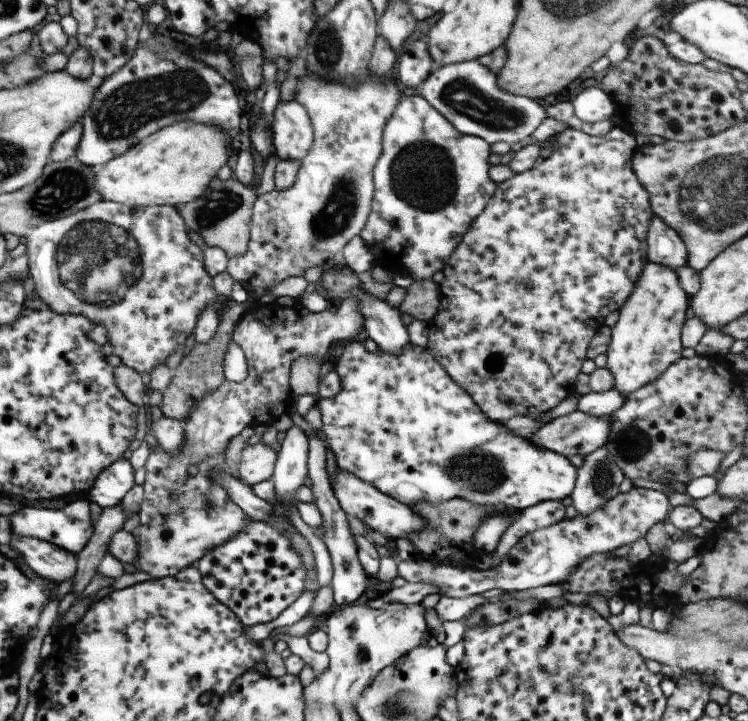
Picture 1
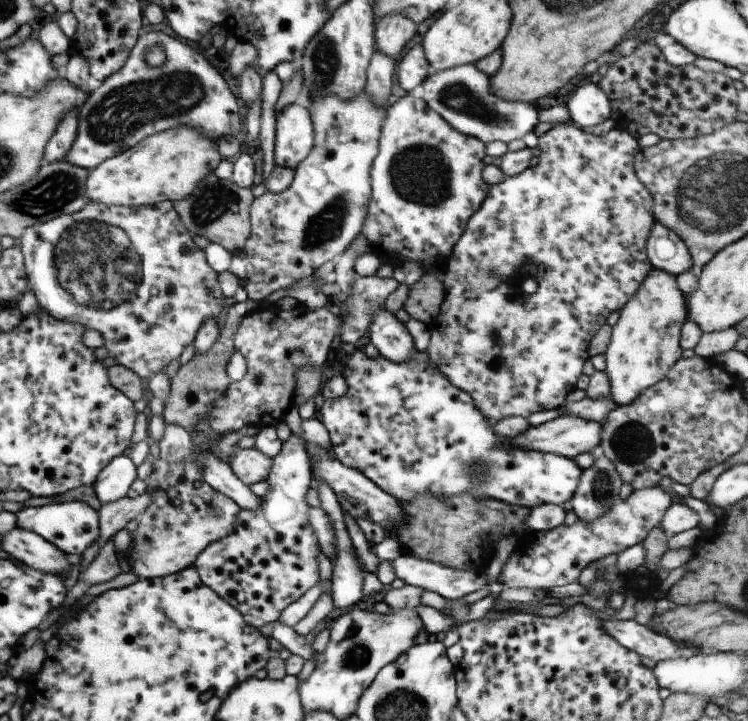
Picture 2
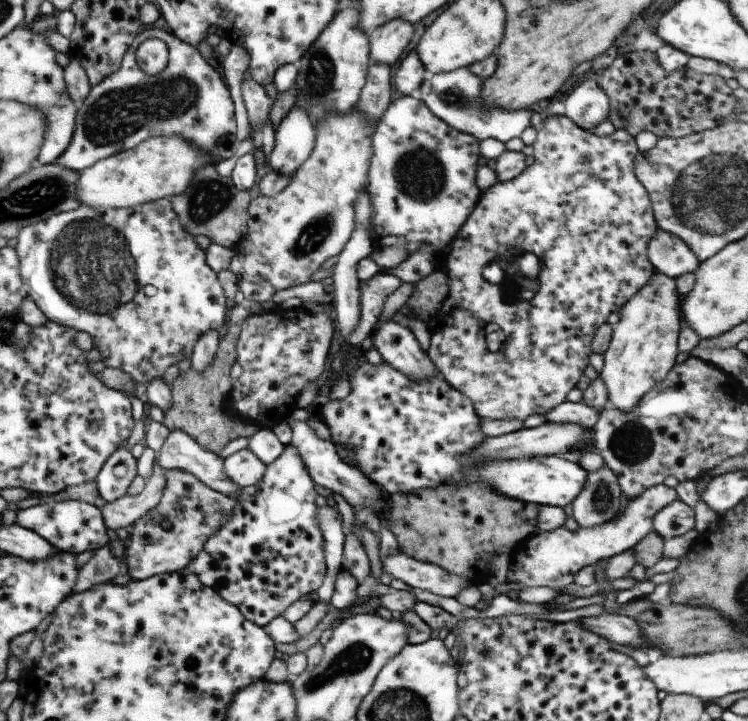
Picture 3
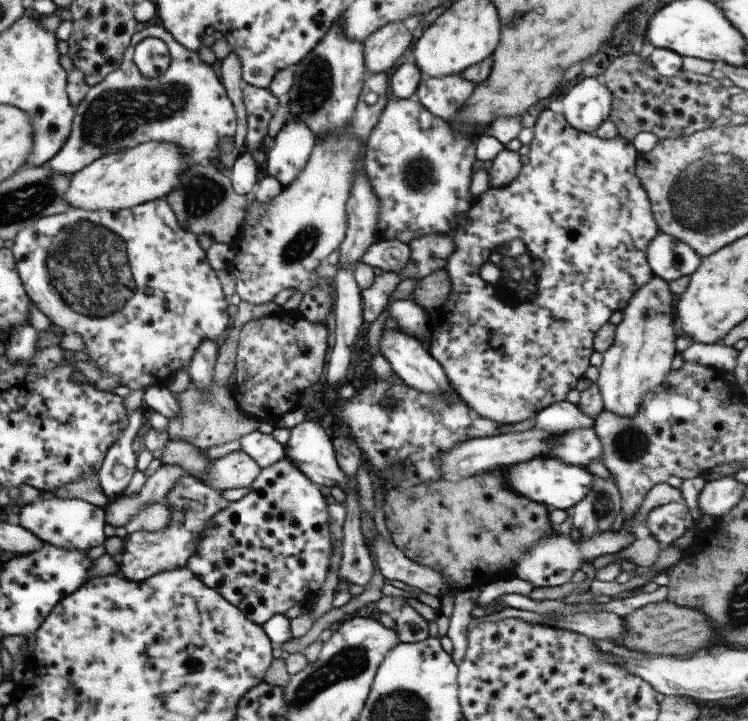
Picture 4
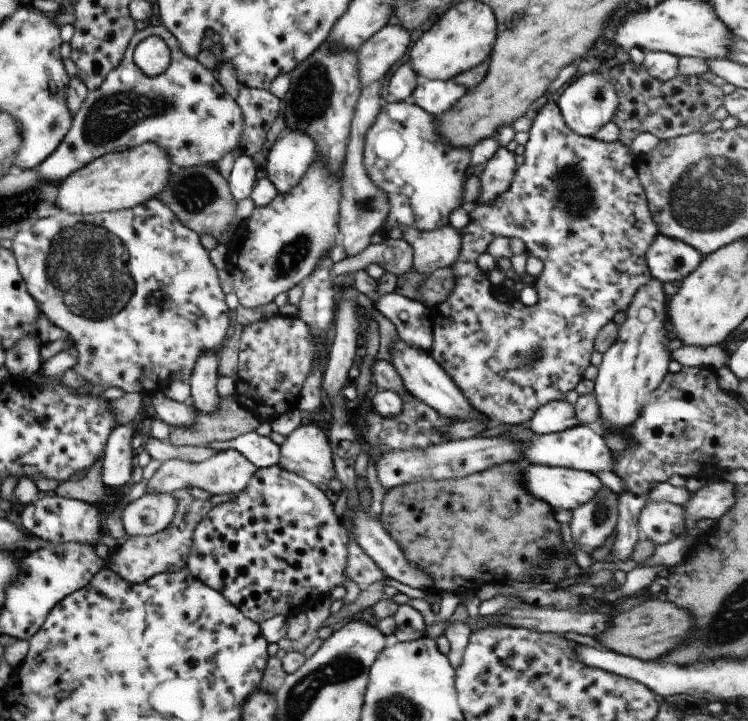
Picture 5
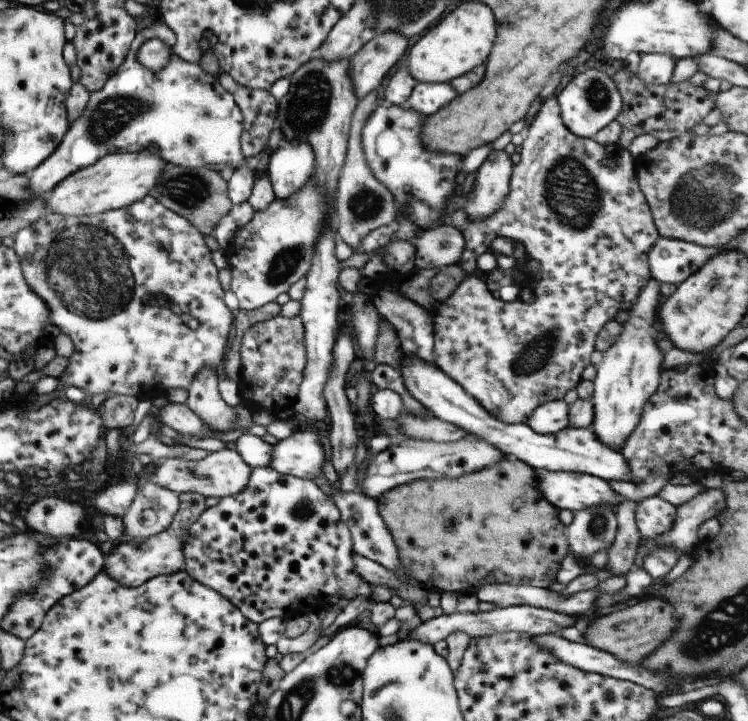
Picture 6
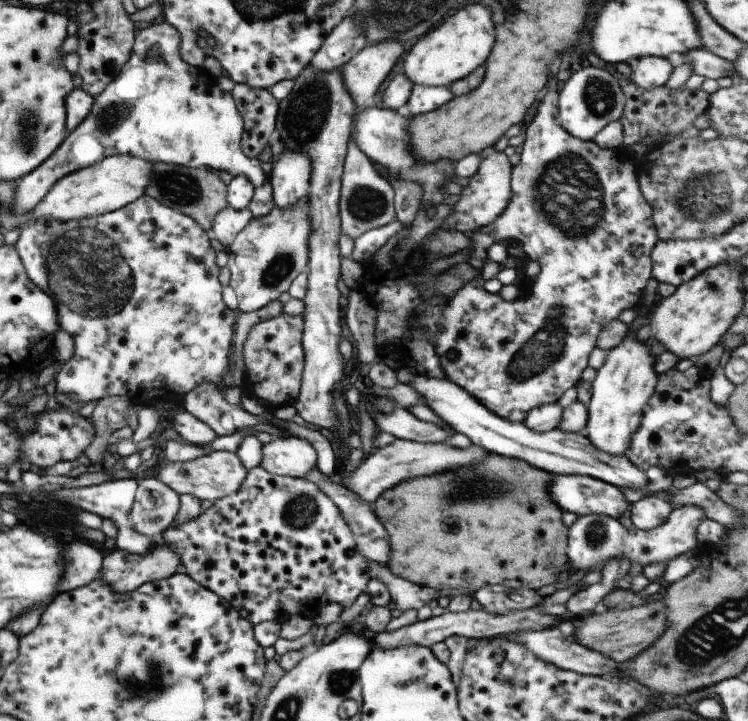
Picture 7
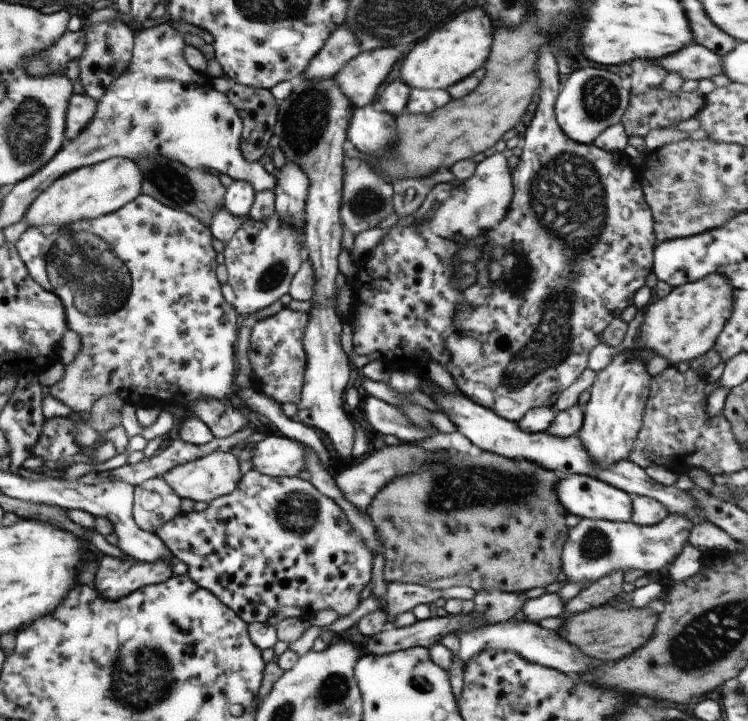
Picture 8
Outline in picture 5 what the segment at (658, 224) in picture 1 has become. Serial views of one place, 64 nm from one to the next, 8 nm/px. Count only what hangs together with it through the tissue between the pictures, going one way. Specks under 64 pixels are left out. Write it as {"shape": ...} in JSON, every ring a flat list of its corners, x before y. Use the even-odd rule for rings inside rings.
{"shape":[[657,236,645,251,645,262,653,279,662,283,679,283,691,274,700,263,703,255,684,242]]}

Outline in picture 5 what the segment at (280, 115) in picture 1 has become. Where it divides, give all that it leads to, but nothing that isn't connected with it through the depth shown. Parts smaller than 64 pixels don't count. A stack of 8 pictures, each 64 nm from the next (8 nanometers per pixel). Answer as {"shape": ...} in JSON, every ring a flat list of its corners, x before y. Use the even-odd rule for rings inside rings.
{"shape":[[285,127,279,132,272,147,265,152,266,166,262,172,265,173,278,193,287,192,294,184,297,184,315,154,316,148,313,139,306,132]]}

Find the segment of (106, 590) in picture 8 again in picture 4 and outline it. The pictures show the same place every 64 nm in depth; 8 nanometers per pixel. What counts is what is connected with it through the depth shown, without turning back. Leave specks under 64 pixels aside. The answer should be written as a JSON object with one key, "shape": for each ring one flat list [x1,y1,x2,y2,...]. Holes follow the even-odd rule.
{"shape":[[191,475,177,478,174,487,171,487,163,500,170,514,167,526,153,532,141,529,129,533,121,553,116,557,117,572,123,572,123,578,128,581,143,582,151,575,185,567,187,559,196,551,200,535,206,529,209,519,230,503,221,497,219,491]]}

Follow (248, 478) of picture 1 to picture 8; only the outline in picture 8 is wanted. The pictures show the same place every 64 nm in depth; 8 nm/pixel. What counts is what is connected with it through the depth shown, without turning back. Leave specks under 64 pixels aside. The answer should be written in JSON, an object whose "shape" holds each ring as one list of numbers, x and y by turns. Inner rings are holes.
{"shape":[[213,451,197,460,177,465,164,472,161,478,167,486,180,498,190,498,192,501,208,503,214,498,230,493,242,477,238,460,231,451]]}

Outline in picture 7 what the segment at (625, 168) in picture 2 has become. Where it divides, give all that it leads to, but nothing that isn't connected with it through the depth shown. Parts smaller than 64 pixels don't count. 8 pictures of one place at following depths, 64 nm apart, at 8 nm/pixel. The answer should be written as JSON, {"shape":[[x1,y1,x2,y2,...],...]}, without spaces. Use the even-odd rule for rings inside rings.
{"shape":[[559,83,551,87,545,86,545,95,539,100,534,117,531,122,522,128,525,138,521,144,519,162,512,166,510,170,510,197,505,208,497,215,497,218,489,224,476,228,468,238,467,264,480,272,482,260,487,260,487,248,493,243,507,242,509,238,517,242,525,242,523,250,527,254,527,259,539,264,539,273,531,280,535,280,533,288,522,293,521,298,516,298,512,302,506,302,499,297,498,293,489,293,483,289,483,278,478,275,468,283,459,287,452,296,448,296,447,302,440,308,440,325,434,338,434,349,438,356,439,364,443,369,445,377,451,382,460,386,467,394,470,394,482,404,487,410,496,414,502,419,512,423,521,423,526,419,527,413,533,407,558,402,559,397,568,388,574,387,580,380,582,370,588,366,589,353,596,347,596,338,599,331,611,320,617,318,618,314,625,309,634,309,639,304,642,290,651,276,650,250,658,241,656,230,652,221,652,208,641,196,636,177,636,157,629,153,623,144,617,145,614,149,599,148,595,142,584,141,571,136,560,124,557,118,557,101]]}

